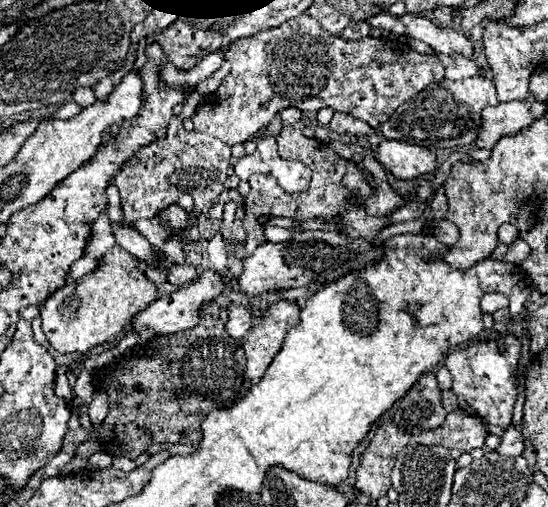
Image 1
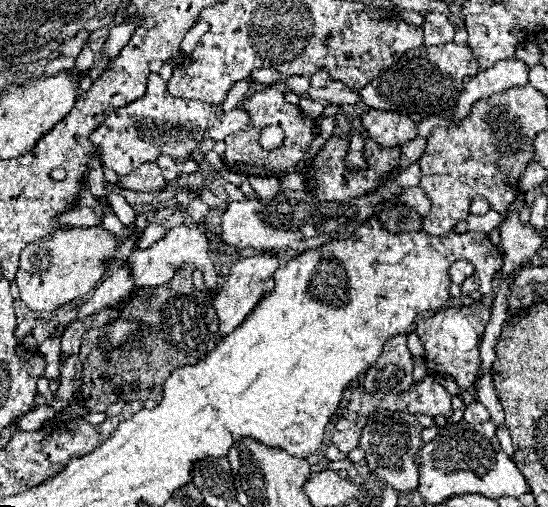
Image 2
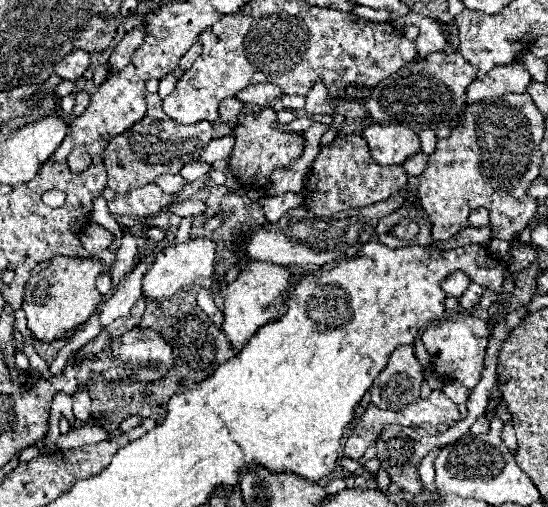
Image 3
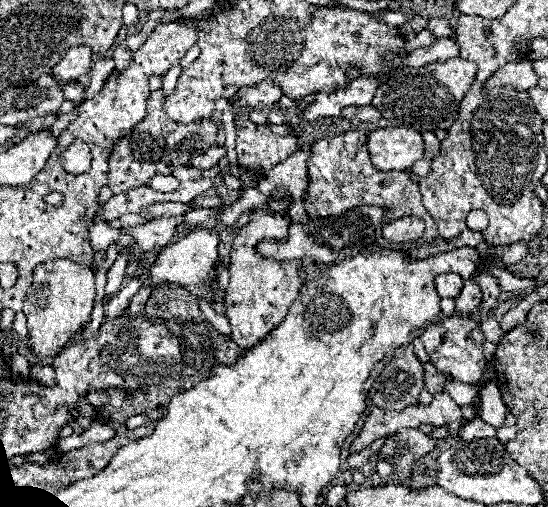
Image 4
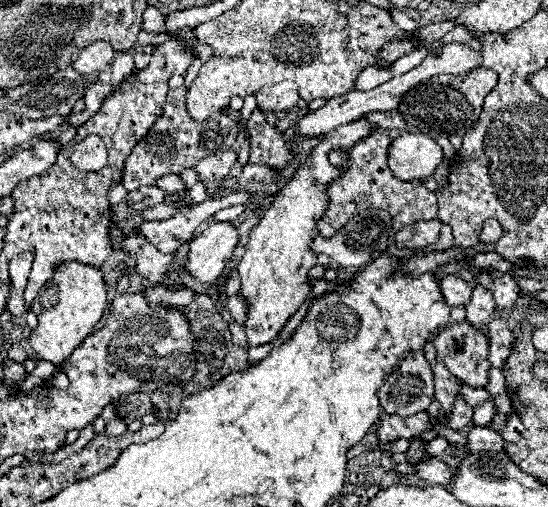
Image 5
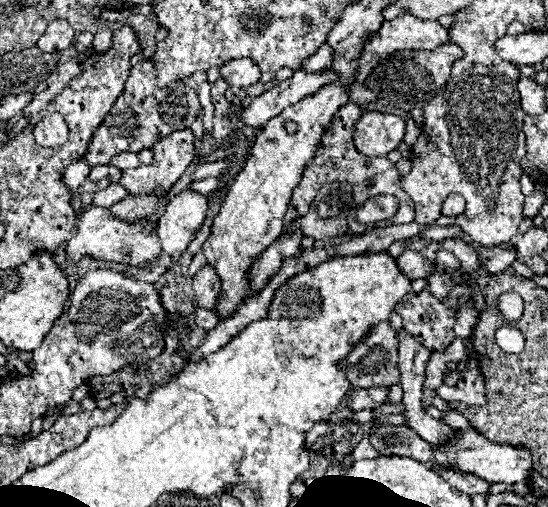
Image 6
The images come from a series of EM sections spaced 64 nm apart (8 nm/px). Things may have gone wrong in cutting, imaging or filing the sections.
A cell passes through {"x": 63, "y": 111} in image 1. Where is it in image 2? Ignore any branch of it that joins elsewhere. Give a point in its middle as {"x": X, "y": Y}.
{"x": 63, "y": 64}

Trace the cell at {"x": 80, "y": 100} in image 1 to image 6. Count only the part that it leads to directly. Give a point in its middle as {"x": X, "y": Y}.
{"x": 58, "y": 38}

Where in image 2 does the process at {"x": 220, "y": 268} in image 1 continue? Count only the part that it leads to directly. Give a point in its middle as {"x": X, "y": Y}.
{"x": 197, "y": 210}

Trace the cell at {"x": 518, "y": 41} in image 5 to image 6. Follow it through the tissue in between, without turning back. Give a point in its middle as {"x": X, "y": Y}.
{"x": 473, "y": 142}

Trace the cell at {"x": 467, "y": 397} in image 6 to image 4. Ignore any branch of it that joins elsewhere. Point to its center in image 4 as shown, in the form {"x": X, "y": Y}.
{"x": 505, "y": 434}

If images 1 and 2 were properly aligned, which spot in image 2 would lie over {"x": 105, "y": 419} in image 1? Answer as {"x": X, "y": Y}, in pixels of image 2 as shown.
{"x": 73, "y": 373}

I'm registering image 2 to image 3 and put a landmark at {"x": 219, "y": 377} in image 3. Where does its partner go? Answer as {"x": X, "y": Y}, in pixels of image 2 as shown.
{"x": 213, "y": 360}

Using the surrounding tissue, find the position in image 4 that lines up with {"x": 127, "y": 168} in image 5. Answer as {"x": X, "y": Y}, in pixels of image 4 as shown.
{"x": 111, "y": 170}

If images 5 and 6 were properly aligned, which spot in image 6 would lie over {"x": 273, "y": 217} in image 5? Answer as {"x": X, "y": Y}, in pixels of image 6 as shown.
{"x": 236, "y": 192}

